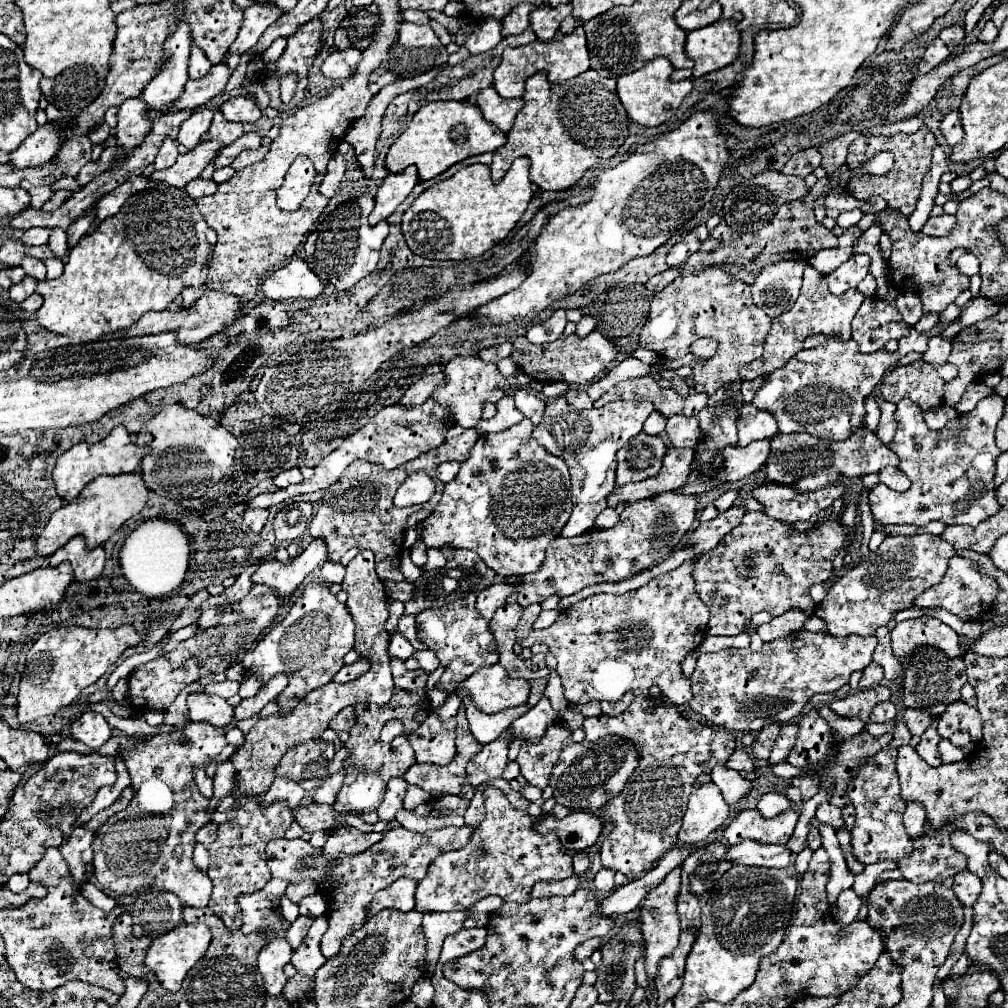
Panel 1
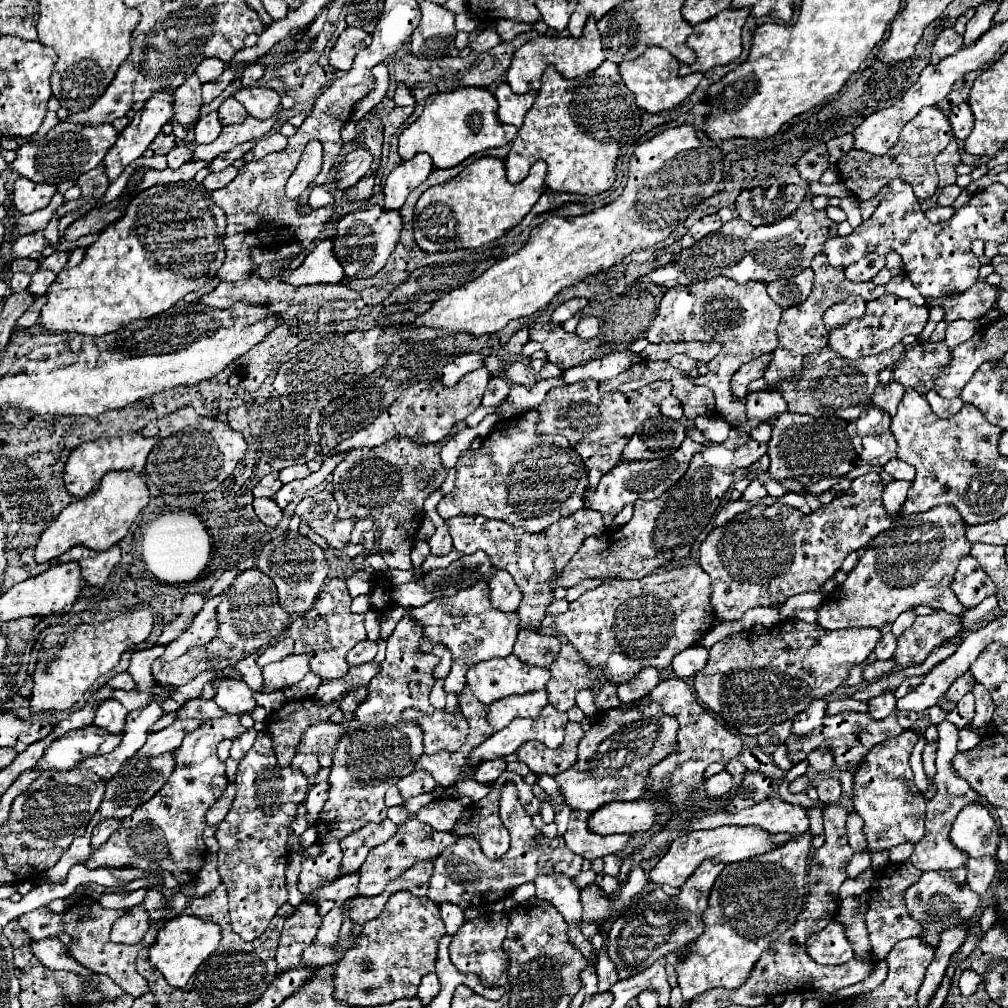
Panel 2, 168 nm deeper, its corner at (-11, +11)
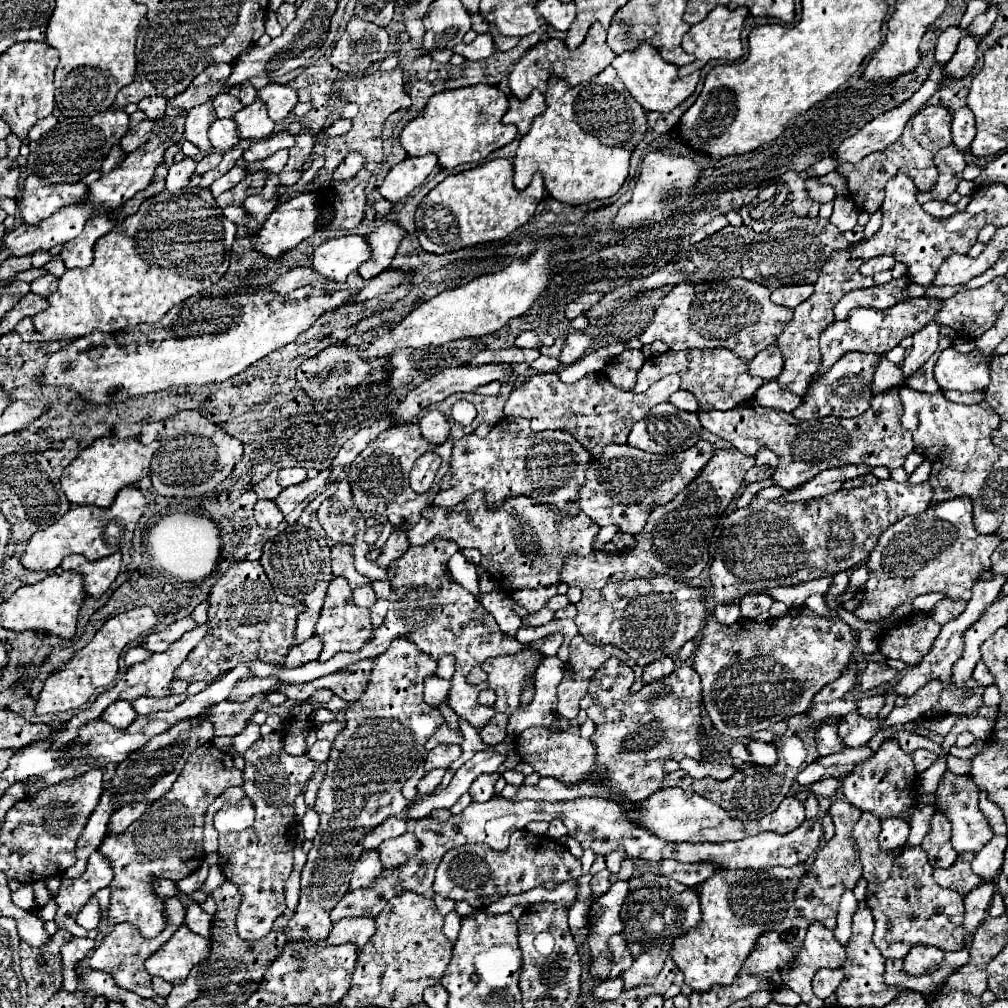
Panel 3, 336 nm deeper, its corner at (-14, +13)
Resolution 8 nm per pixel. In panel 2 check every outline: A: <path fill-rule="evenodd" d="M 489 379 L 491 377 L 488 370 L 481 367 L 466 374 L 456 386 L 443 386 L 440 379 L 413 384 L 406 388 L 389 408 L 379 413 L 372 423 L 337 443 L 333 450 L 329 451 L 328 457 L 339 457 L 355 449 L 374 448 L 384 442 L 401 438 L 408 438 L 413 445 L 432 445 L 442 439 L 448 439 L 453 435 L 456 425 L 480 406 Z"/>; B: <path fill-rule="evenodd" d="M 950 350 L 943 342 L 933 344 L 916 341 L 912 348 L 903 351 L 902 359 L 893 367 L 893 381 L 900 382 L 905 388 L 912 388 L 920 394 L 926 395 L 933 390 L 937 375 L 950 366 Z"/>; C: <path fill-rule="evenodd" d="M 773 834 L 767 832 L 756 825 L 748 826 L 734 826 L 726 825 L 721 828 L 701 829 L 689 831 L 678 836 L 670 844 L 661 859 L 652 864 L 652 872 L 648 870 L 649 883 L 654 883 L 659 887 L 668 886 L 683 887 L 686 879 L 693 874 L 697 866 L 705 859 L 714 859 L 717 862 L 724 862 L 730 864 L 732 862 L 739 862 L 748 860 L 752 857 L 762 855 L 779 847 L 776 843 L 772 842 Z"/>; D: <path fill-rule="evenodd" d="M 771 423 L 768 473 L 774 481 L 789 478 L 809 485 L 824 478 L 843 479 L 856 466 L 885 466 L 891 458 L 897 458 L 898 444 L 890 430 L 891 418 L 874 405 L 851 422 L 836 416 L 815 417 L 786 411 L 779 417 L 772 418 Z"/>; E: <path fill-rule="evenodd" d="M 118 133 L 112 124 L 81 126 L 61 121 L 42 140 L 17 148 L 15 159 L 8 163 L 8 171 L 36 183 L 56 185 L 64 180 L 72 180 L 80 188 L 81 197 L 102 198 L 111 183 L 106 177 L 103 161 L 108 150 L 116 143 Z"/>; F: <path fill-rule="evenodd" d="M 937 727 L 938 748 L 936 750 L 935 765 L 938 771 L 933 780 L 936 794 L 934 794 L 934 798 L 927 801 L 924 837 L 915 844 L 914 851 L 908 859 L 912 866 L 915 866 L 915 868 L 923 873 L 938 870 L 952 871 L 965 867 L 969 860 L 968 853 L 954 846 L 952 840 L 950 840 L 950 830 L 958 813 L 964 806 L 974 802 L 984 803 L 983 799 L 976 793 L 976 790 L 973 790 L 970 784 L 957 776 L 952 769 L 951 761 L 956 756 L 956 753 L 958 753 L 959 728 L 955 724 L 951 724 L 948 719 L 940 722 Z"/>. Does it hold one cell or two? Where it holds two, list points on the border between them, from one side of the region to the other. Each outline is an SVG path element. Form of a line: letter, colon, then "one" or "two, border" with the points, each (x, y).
A: one
B: one
C: one
D: one
E: two, border (102, 163), (85, 171), (74, 180)
F: one

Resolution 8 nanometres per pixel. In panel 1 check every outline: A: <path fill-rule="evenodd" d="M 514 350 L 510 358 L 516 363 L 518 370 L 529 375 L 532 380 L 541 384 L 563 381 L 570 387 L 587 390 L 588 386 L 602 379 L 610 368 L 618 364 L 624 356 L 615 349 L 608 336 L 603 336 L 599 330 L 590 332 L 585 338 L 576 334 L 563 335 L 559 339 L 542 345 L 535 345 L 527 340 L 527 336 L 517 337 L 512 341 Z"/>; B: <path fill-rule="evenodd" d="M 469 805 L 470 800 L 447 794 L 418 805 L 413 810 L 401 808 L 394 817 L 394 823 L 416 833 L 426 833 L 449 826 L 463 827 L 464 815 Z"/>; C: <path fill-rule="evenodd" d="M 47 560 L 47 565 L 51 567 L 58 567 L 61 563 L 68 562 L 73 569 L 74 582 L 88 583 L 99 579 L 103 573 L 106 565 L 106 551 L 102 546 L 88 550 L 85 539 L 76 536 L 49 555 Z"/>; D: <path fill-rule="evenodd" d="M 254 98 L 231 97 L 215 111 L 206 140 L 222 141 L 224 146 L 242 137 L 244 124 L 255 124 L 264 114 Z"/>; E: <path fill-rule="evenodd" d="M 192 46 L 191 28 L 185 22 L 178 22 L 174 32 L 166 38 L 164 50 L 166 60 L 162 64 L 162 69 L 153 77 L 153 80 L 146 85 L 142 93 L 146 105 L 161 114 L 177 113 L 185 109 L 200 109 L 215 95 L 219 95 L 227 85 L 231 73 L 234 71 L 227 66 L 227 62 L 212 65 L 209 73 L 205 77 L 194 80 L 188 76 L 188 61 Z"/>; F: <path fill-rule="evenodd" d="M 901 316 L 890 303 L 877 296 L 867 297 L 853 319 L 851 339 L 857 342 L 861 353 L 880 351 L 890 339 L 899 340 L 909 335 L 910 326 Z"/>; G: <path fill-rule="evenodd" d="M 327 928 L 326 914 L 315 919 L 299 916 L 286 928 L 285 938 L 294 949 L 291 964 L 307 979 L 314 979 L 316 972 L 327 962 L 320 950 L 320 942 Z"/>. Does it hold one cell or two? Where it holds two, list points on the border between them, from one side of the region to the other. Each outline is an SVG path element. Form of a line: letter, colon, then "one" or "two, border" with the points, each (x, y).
A: one
B: one
C: one
D: two, border (218, 109), (229, 120), (238, 121), (243, 124)
E: two, border (189, 77), (180, 96), (172, 104), (170, 112)
F: one
G: two, border (314, 919), (305, 935), (295, 950)

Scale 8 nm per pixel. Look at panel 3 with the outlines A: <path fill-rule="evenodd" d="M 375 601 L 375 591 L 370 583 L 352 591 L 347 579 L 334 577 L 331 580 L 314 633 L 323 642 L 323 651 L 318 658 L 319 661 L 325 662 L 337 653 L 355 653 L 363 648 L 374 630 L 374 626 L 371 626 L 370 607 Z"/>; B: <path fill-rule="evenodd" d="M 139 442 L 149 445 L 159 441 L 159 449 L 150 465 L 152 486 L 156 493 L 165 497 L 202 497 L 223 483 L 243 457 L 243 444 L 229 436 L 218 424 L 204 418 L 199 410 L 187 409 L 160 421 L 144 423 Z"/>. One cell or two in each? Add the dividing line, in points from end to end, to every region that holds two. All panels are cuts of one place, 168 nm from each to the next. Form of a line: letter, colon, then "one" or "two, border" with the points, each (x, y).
A: two, border (352, 591), (351, 596), (354, 602), (358, 606), (369, 609)
B: one

